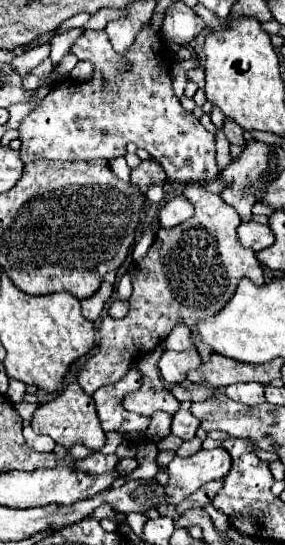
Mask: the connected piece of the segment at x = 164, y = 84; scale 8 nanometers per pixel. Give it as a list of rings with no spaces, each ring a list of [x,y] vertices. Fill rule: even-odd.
[[[145,27],[127,53],[115,53],[105,31],[83,31],[71,47],[71,53],[81,61],[91,61],[95,75],[87,83],[57,83],[21,121],[19,139],[23,163],[37,159],[115,159],[125,155],[127,143],[135,143],[163,165],[173,183],[197,183],[219,175],[215,137],[193,113],[181,107],[169,77],[173,54],[163,45],[159,33]]]

